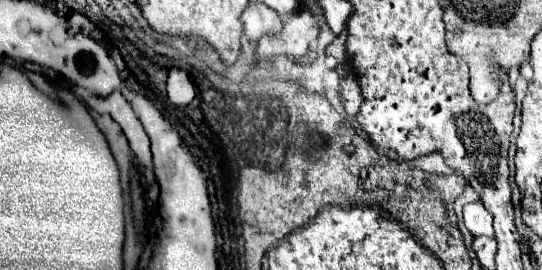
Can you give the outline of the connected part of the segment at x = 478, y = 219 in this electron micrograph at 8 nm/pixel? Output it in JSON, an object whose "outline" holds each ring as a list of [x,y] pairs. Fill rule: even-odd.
{"outline":[[[474,202],[474,204],[466,204],[466,206],[464,206],[464,226],[468,228],[468,232],[470,232],[474,238],[494,236],[492,216],[490,216],[488,210],[482,206],[482,202]]]}

